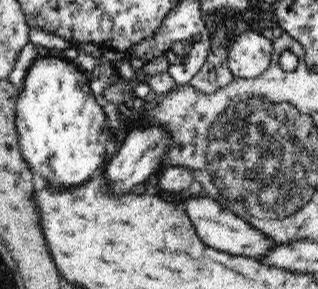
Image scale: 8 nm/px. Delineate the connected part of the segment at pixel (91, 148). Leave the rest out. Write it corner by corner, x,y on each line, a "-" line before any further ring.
57,56
37,57
25,75
16,102
17,140
23,160
29,165
31,172
48,182
47,186
51,188
73,190
97,176
107,164
107,140
111,130
102,108
103,103
96,98
89,85
90,81
85,77
84,70

